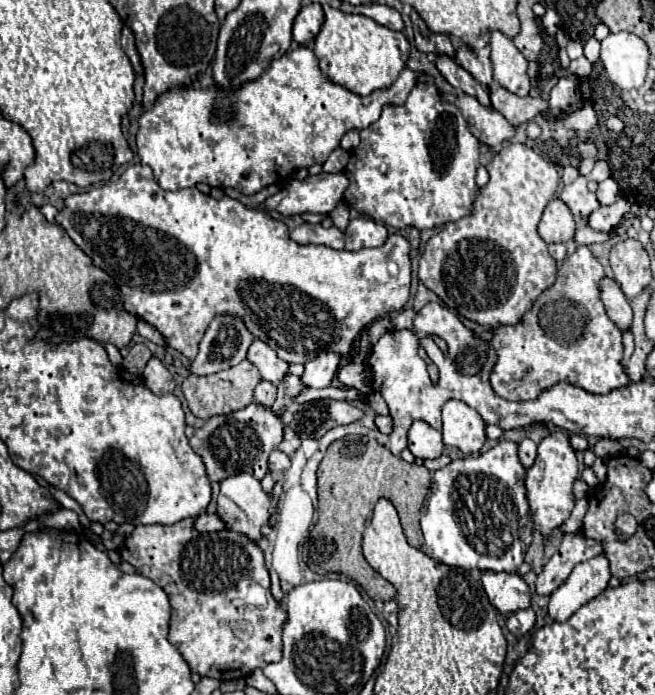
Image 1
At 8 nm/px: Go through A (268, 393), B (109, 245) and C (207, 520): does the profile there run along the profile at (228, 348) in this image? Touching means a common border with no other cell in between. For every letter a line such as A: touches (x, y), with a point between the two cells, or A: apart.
A: apart
B: touches (228, 315)
C: apart

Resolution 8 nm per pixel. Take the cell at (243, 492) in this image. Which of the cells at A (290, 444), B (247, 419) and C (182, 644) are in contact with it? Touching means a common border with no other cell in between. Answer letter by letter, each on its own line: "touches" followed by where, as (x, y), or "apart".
A: apart
B: touches (242, 472)
C: touches (243, 534)

